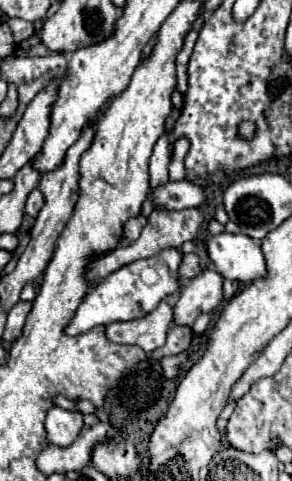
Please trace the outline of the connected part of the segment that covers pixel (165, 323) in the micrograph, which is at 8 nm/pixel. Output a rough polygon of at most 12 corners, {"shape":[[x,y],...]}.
{"shape":[[173,308],[105,328],[117,344],[153,352],[165,344]]}

